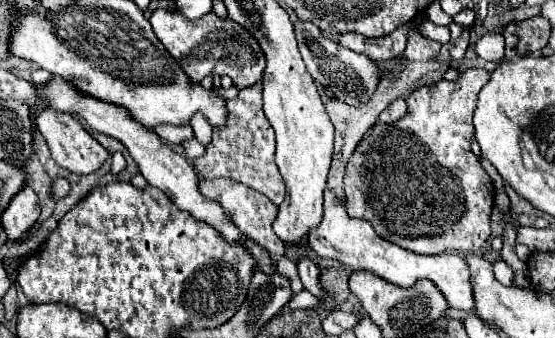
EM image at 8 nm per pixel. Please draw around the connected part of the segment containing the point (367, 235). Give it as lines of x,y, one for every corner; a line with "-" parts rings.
324,193
324,217
318,229
314,229
308,237
310,247
324,259
334,259
344,263
348,269
364,269
370,271
398,287
414,287
416,281
428,279
432,281
444,295
446,303
456,309
472,311
474,309
474,295
472,295
472,283
470,283
470,271
468,263
458,253
442,253
442,255
418,255
410,253
406,249
398,249
390,241
384,241
378,237
374,227
364,219
352,219
348,217
342,201
332,193

